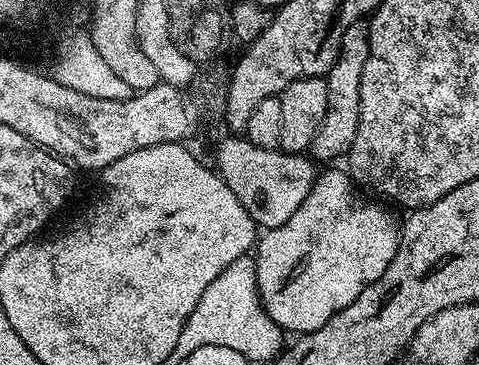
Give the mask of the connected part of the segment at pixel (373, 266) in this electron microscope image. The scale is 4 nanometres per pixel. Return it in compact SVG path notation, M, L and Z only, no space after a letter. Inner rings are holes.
M347 170L328 171L319 176L311 193L281 227L265 230L254 247L256 261L256 284L264 312L274 320L285 333L303 333L322 329L330 317L334 317L362 289L366 289L390 265L394 253L400 247L400 227L384 207L371 203L369 196L362 193Z

